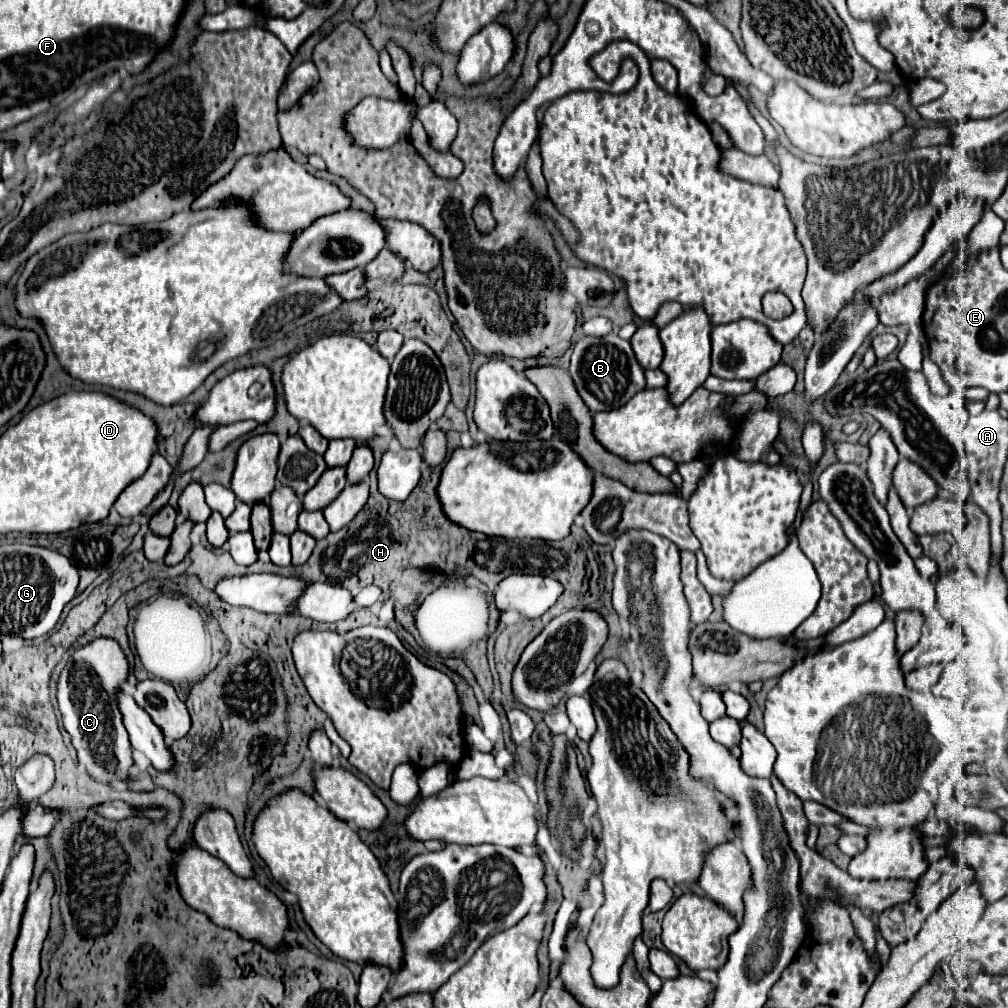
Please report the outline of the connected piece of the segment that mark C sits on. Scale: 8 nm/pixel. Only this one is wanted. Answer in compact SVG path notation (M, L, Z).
M98 637L74 651L58 679L56 699L64 729L72 737L78 763L100 783L110 783L110 779L130 781L130 769L134 765L132 745L118 709L118 691L128 681L128 671L128 659L120 643L110 641L110 637Z

